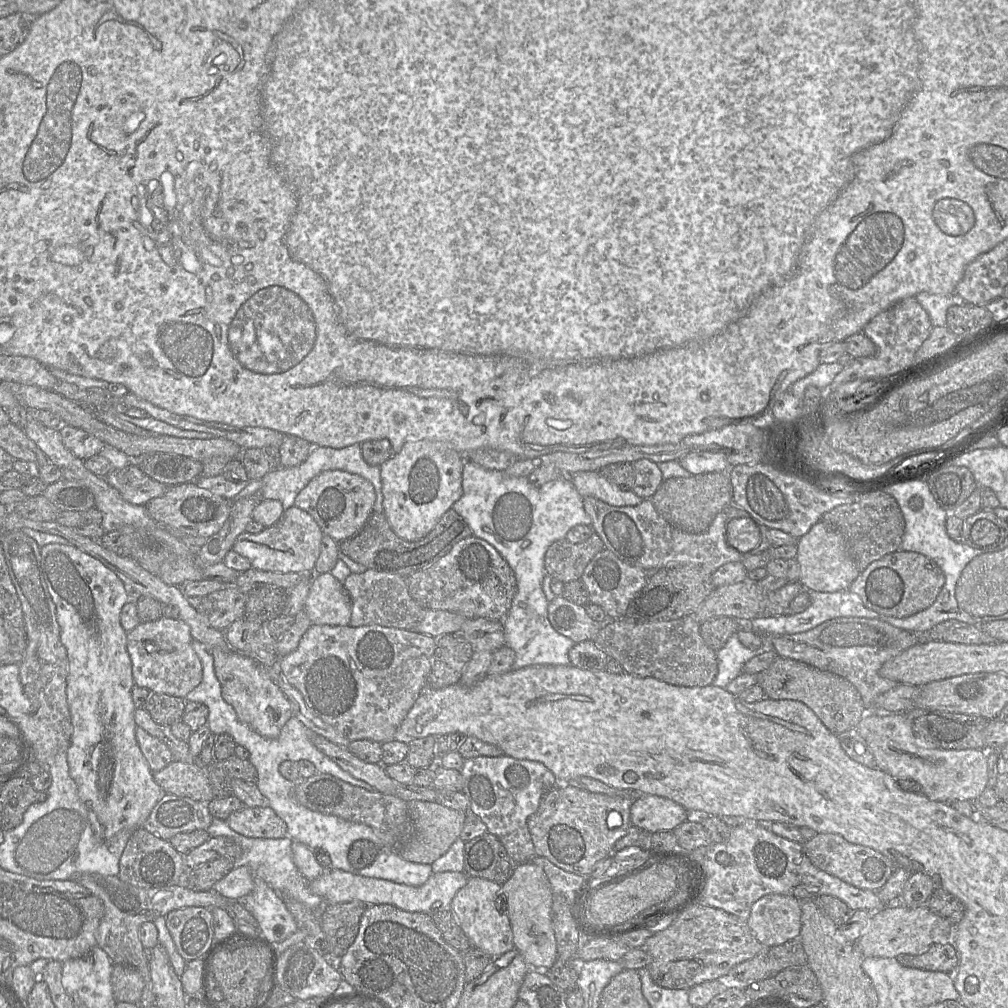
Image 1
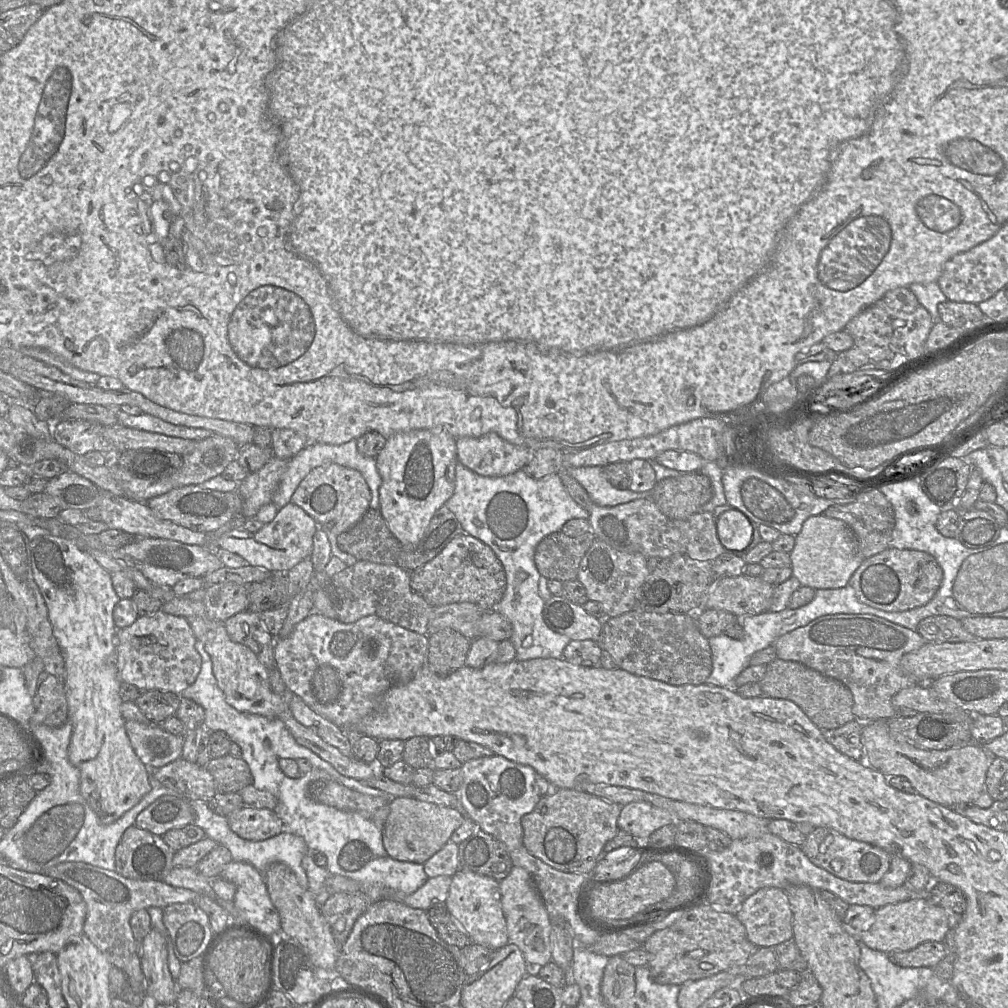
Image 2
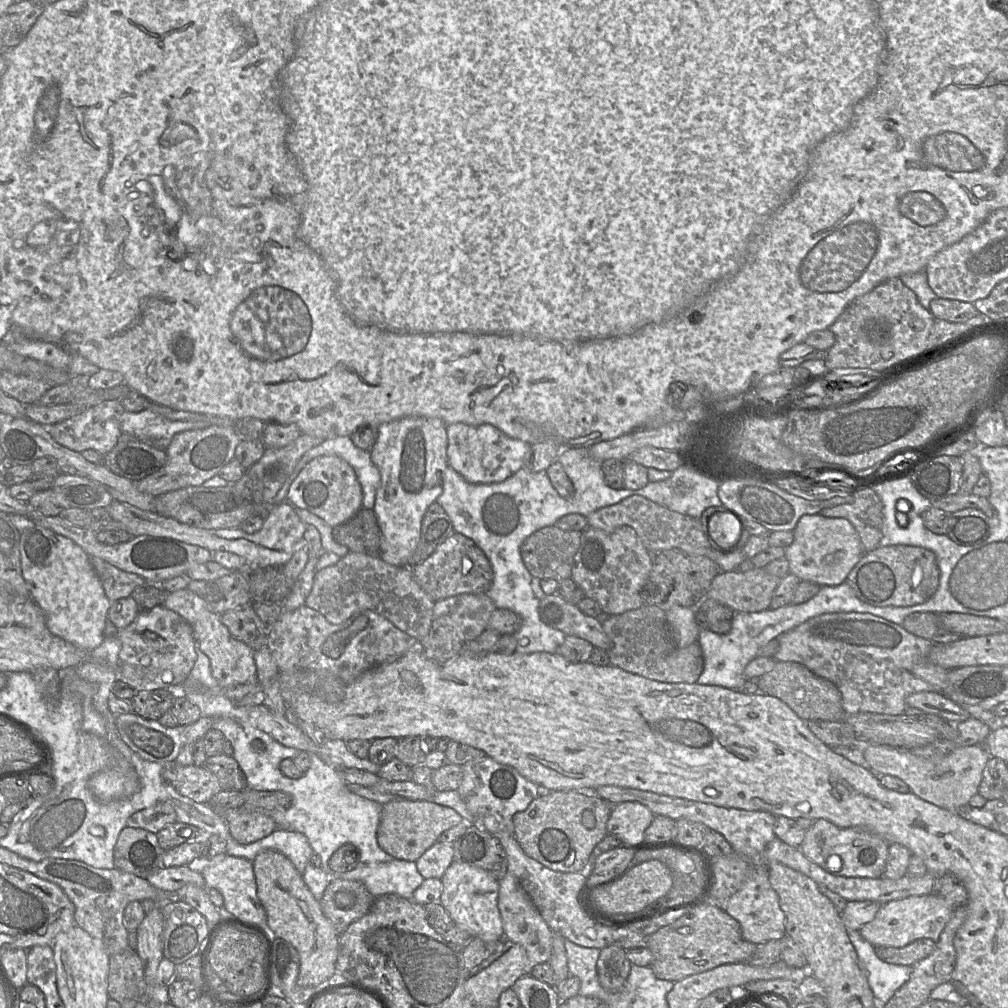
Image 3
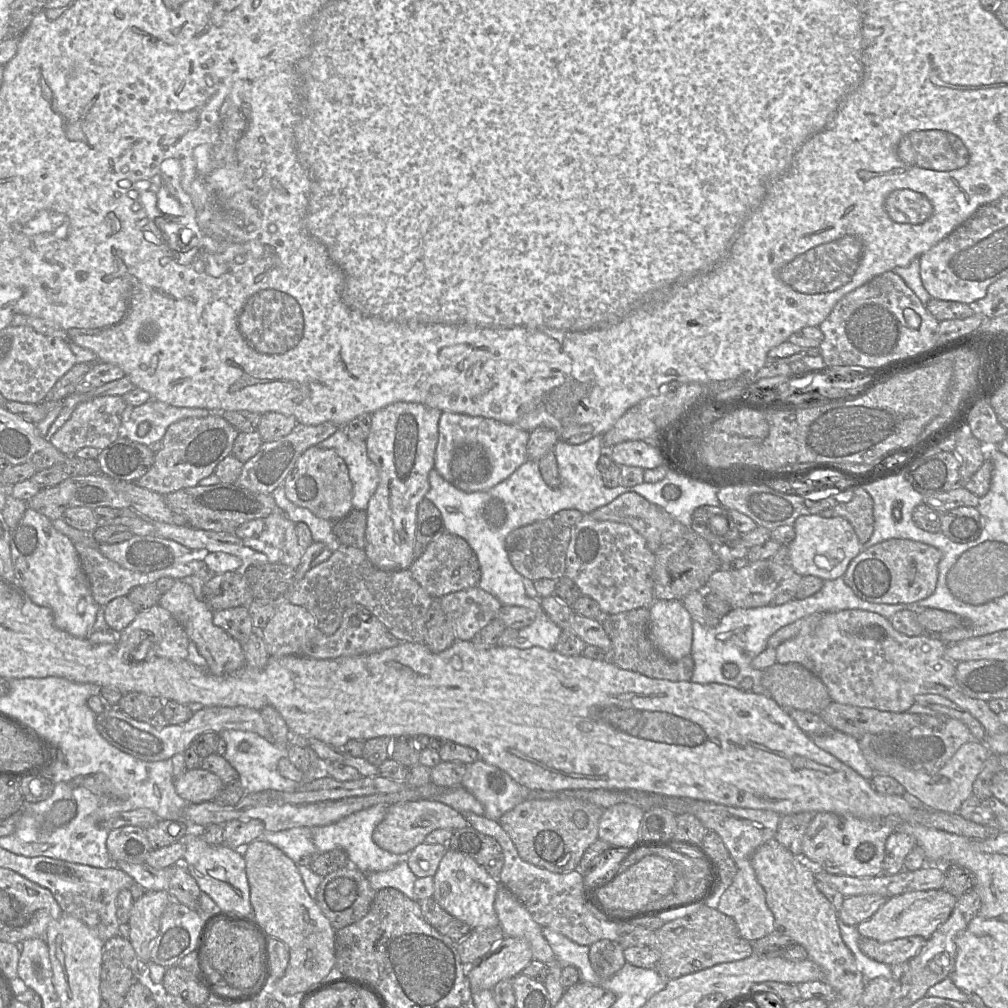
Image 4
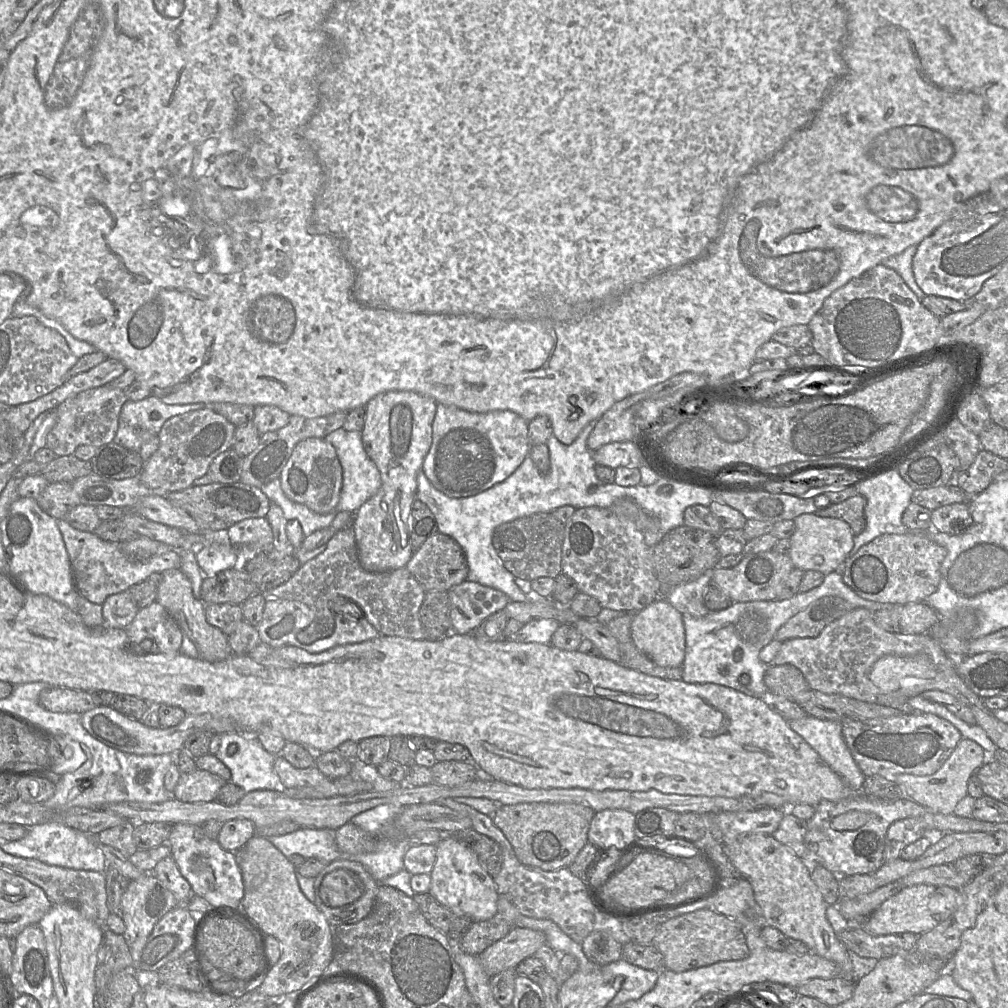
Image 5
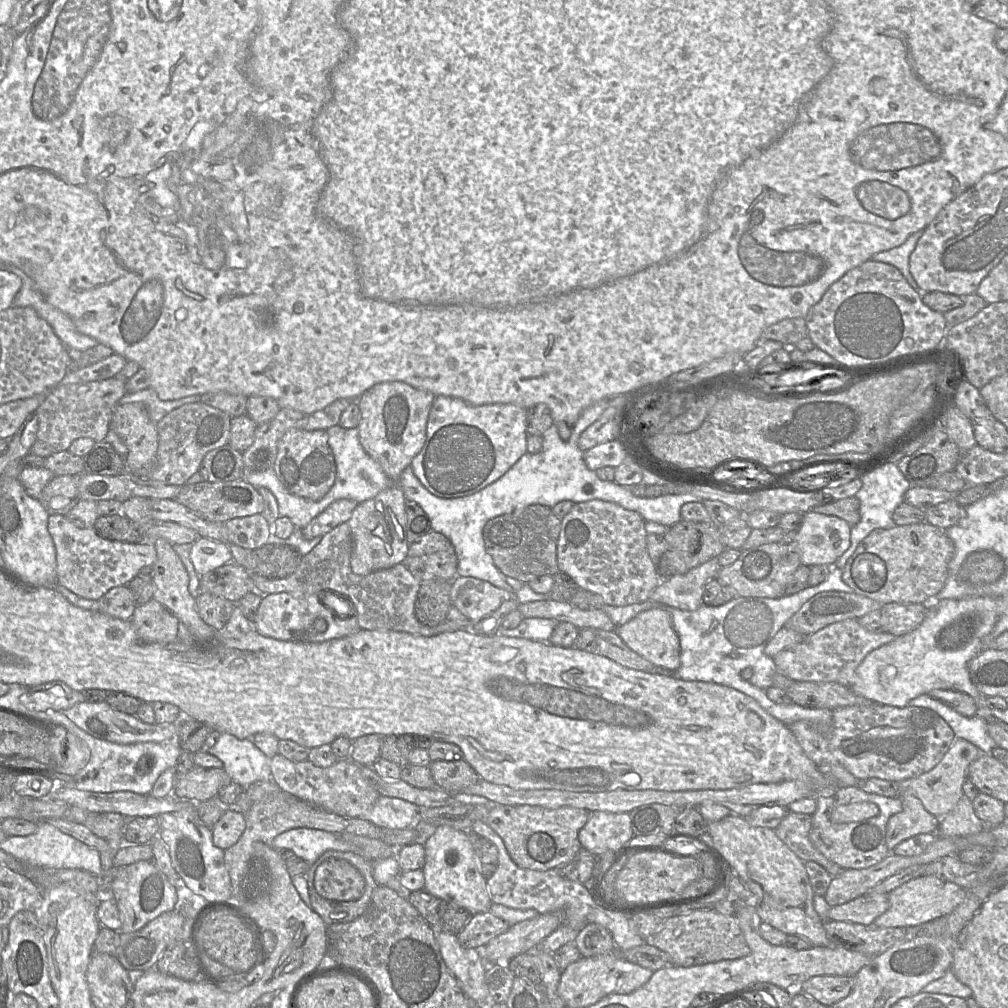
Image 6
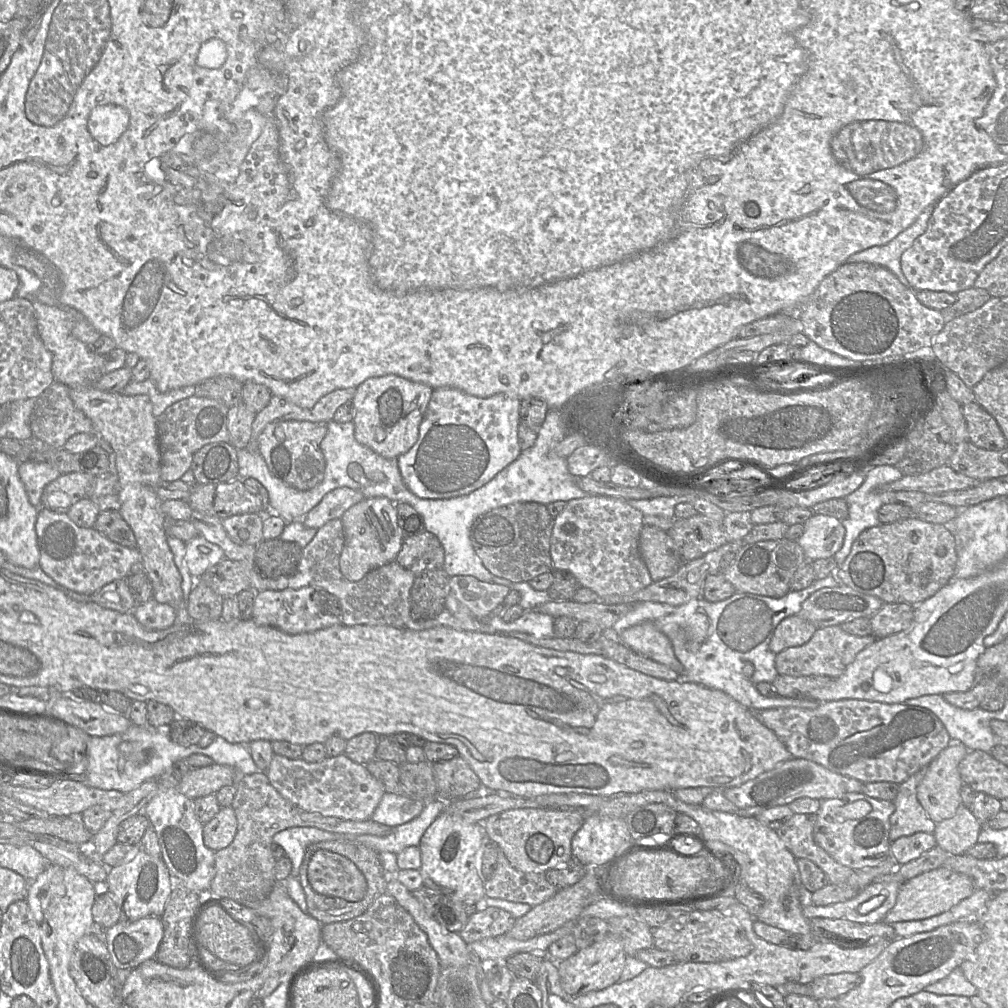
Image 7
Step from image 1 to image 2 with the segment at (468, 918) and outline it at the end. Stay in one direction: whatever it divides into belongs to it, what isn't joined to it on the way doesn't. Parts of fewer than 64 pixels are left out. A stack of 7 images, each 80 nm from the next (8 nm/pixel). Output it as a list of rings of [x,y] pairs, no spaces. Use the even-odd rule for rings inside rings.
[[[459,869],[452,877],[446,908],[470,937],[471,942],[498,950],[507,945],[508,934],[500,902],[499,882],[469,870]]]

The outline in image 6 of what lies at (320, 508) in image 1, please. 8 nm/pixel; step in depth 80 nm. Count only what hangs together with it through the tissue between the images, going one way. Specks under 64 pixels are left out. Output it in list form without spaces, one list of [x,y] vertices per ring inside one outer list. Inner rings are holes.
[[[290,429],[280,439],[273,470],[291,494],[319,501],[329,492],[336,479],[336,465],[327,441],[325,430]]]

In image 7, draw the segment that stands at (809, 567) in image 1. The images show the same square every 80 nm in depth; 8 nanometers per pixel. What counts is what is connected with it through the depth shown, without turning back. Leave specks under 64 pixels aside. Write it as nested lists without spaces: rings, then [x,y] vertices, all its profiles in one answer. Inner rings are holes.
[[[813,514],[805,523],[803,534],[797,542],[802,547],[805,557],[813,562],[817,559],[834,557],[842,547],[845,528],[835,517]]]

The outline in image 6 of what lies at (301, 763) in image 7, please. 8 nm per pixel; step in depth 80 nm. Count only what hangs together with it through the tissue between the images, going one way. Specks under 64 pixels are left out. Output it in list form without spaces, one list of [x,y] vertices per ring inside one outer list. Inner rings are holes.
[[[277,753],[271,758],[270,768],[273,782],[282,791],[342,817],[364,817],[380,797],[378,791],[363,777],[361,766],[349,758],[339,759],[332,766],[322,768],[308,760],[293,762]]]

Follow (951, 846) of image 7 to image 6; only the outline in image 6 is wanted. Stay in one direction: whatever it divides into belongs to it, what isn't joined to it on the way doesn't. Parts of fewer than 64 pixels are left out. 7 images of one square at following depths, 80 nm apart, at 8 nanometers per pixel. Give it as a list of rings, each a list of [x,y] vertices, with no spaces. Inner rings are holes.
[[[963,795],[953,811],[940,819],[937,836],[968,836],[984,828],[985,824],[974,812],[973,802]]]

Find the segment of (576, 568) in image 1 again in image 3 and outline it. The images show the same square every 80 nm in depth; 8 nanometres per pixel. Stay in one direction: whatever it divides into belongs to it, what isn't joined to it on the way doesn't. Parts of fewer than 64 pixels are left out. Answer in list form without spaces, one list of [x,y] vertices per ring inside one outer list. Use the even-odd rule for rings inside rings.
[[[556,524],[538,529],[520,546],[523,563],[539,579],[559,581],[571,578],[575,555],[583,531],[563,530]]]

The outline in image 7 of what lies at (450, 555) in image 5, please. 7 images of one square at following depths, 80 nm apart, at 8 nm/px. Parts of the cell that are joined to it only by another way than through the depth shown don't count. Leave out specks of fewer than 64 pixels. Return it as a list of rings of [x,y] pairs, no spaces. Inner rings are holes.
[[[424,531],[403,539],[395,562],[417,576],[426,571],[443,569],[444,559],[444,549],[439,539]]]

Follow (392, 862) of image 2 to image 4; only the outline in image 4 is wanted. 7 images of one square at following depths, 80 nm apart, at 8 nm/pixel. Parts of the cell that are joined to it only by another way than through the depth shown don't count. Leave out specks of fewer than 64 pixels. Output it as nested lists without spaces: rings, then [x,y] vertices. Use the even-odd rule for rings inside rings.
[[[406,861],[399,863],[387,871],[364,874],[367,874],[371,886],[376,891],[383,888],[395,888],[408,898],[417,901],[417,896],[414,892],[414,884],[417,877],[411,871]]]

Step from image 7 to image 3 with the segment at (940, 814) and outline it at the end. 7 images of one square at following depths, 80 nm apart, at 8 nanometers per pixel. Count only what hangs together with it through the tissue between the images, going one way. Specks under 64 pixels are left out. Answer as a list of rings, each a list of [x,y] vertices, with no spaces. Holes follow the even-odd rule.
[[[865,744],[864,757],[875,773],[896,776],[909,786],[910,792],[922,800],[955,811],[978,794],[983,770],[991,756],[984,745],[959,747],[943,757],[925,757],[907,749]]]

